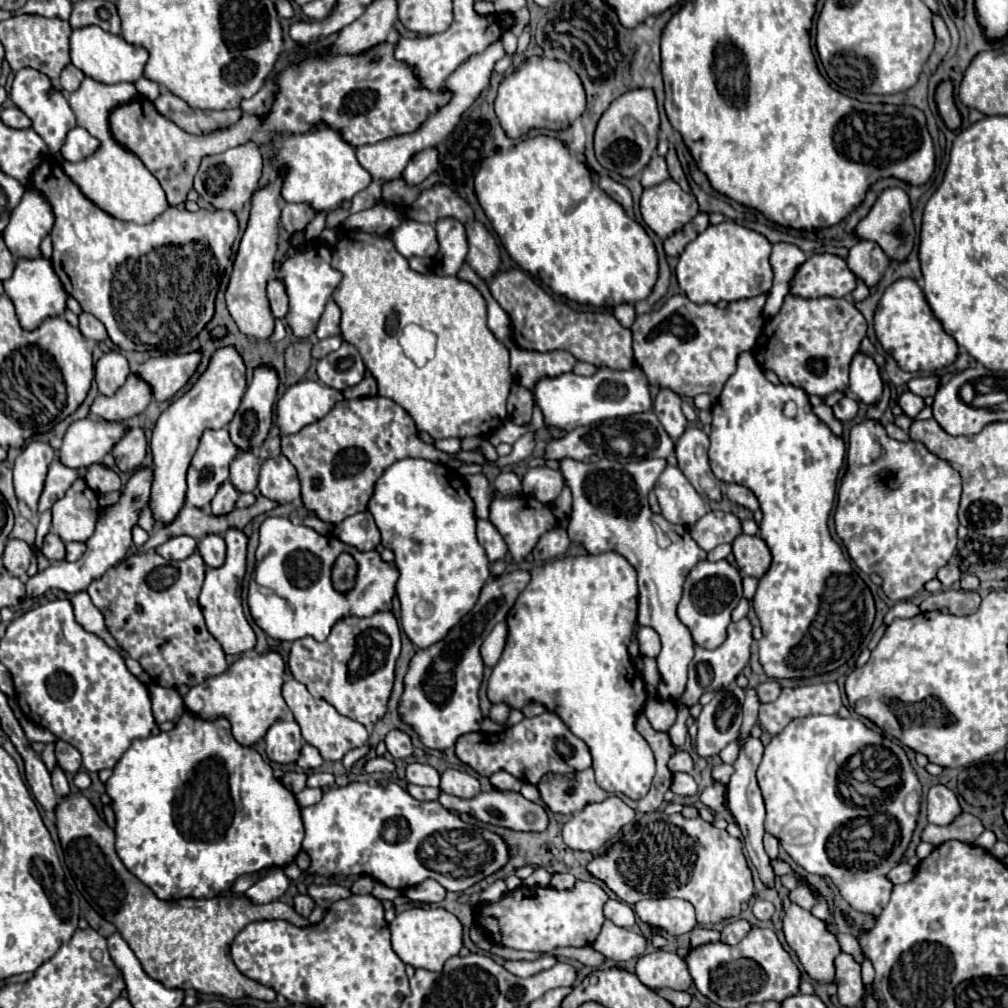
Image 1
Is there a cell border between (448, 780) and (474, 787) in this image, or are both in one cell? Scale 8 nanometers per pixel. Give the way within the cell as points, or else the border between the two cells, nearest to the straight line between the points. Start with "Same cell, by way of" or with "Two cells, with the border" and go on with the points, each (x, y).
Same cell, by way of (463, 781)

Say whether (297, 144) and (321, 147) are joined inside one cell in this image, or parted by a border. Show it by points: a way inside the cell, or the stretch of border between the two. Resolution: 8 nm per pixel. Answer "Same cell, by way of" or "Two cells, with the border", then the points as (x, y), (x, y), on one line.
Same cell, by way of (309, 148)

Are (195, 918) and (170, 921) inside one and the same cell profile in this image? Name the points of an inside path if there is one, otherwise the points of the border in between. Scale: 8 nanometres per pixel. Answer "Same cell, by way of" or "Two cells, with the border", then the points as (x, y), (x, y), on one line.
Same cell, by way of (185, 920)

